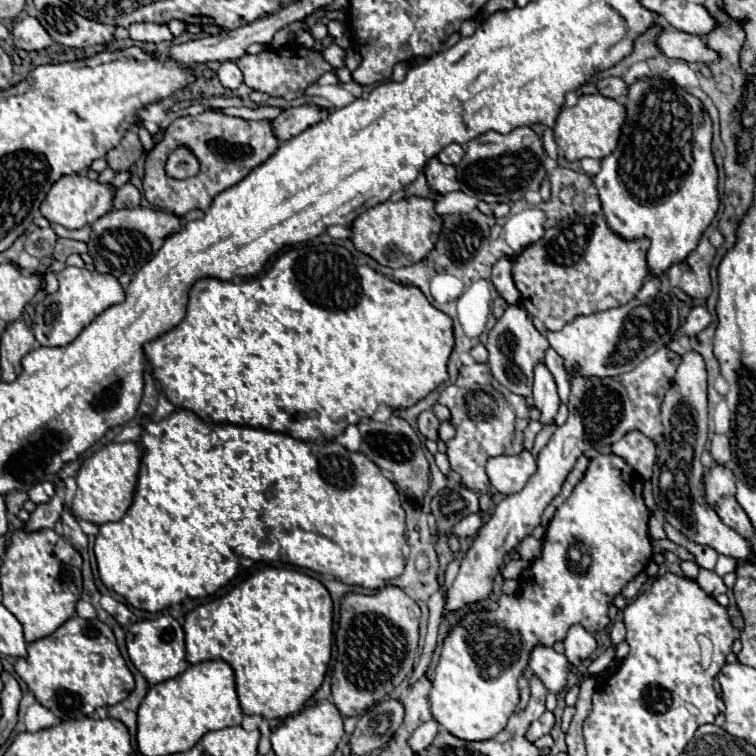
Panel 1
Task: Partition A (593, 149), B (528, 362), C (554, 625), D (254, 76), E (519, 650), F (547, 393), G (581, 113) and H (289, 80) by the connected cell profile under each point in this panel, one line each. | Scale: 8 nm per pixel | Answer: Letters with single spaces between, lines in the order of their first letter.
A G
B
C E
D H
F

